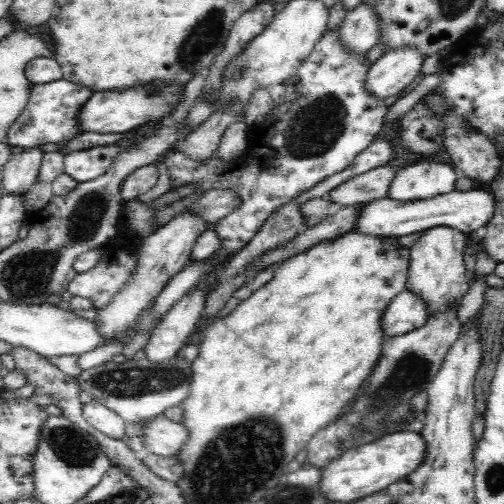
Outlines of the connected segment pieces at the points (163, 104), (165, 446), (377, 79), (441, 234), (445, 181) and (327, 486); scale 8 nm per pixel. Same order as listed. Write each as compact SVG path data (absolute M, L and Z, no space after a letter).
M162 81L136 83L134 87L119 90L102 90L93 92L80 110L80 123L84 132L99 132L100 134L122 134L133 132L142 126L157 124L173 114L180 102L186 84L177 84L177 81Z
M163 414L144 421L142 434L146 450L162 457L174 457L189 437L181 422L174 422Z
M408 43L394 50L386 50L370 65L366 85L378 97L385 99L394 96L412 84L425 58L424 51Z
M435 227L424 231L419 240L410 248L409 282L406 289L416 291L428 303L429 316L444 308L460 308L470 283L466 276L464 234L449 227Z
M419 158L416 162L402 167L393 178L387 190L387 198L400 202L415 202L435 198L438 194L448 194L455 190L454 185L459 173L446 161L437 158Z
M406 430L385 433L380 438L374 437L369 441L364 441L362 445L350 448L344 454L326 464L321 470L321 494L325 496L328 503L360 500L375 492L385 490L390 484L406 478L407 474L412 473L414 469L418 468L418 465L426 460L426 456L428 456L428 443L426 443L424 435L419 432Z

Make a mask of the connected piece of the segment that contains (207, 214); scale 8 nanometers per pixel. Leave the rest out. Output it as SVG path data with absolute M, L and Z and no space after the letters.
M230 189L206 191L186 212L197 214L201 220L216 223L238 206L238 196Z

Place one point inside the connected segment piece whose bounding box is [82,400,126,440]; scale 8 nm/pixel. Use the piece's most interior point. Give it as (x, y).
(99, 416)

